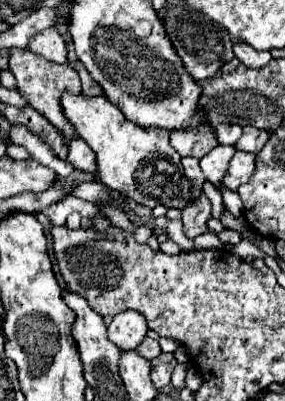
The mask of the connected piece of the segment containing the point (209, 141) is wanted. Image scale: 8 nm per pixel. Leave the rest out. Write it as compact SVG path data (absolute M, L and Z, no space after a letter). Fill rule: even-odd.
M207 124L207 130L179 130L171 132L171 146L185 158L203 158L211 148L217 146L213 128Z

